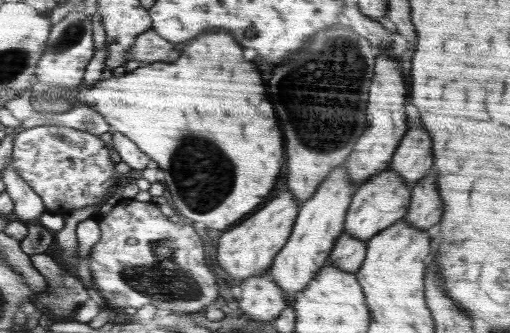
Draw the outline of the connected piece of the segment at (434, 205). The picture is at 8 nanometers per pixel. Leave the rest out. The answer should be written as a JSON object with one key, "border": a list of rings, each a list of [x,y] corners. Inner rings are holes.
{"border":[[[434,175],[424,177],[418,181],[418,185],[412,185],[411,193],[411,202],[403,219],[422,231],[434,227],[442,215],[442,201],[434,185]]]}

